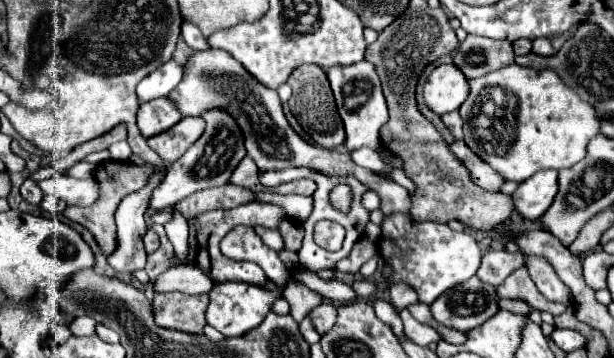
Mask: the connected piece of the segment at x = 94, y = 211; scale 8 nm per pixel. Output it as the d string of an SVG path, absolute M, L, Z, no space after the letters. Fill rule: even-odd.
M104 161L104 163L100 163L100 165L96 167L94 177L96 177L98 187L100 187L100 197L96 199L96 203L92 203L90 207L66 209L66 211L64 211L64 217L70 219L70 221L74 221L74 223L80 223L82 227L86 227L86 229L94 235L94 239L96 239L100 251L102 251L104 255L110 255L110 253L116 249L114 213L116 213L116 209L118 209L118 203L120 203L126 195L130 195L130 193L134 193L134 191L146 187L146 179L150 179L150 167L134 167L132 163L122 163L122 161Z

